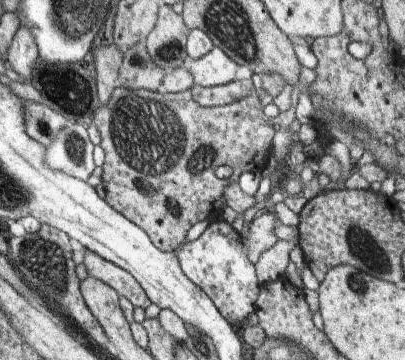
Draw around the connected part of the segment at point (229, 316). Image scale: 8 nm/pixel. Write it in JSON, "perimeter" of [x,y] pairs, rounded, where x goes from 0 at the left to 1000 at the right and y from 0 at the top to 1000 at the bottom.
{"perimeter":[[[523,606],[506,642],[486,667],[444,678],[432,694],[442,733],[462,772],[472,775],[526,836],[546,878],[570,894],[605,897],[620,867],[630,864],[630,836],[642,814],[642,783],[632,764],[630,736],[615,722],[602,694],[593,650],[548,606]]]}

